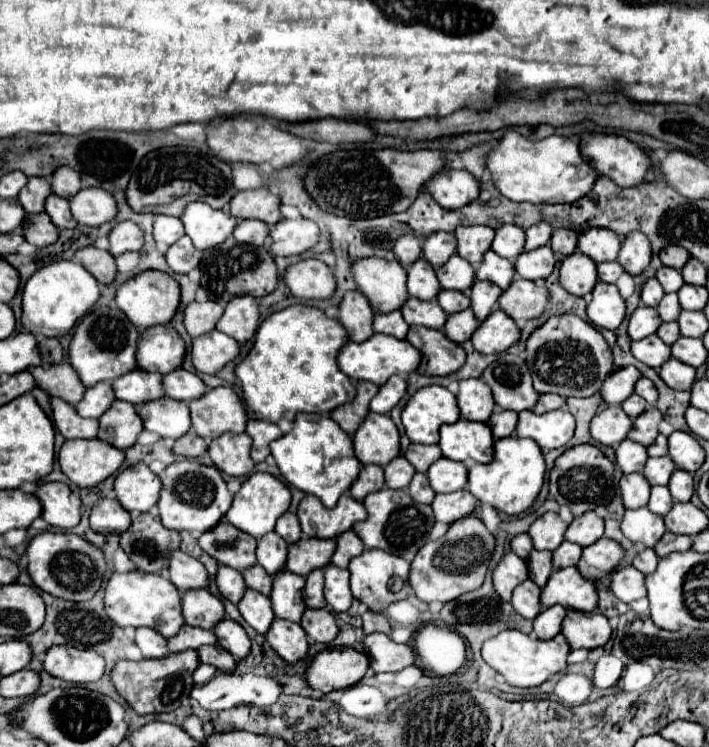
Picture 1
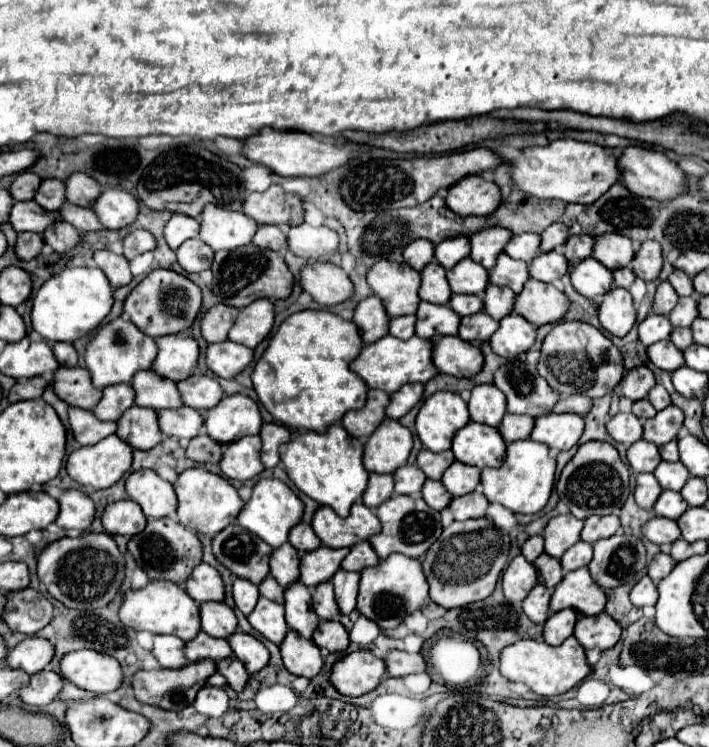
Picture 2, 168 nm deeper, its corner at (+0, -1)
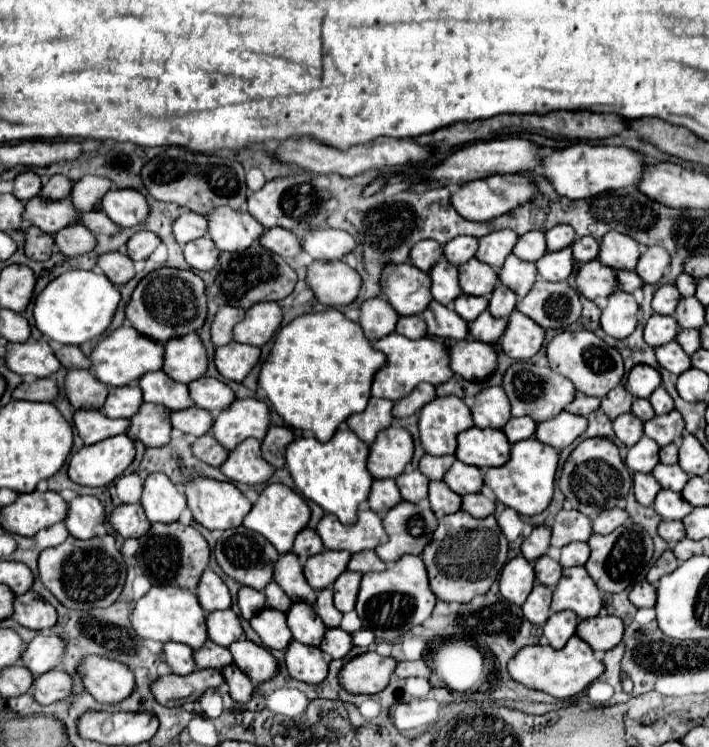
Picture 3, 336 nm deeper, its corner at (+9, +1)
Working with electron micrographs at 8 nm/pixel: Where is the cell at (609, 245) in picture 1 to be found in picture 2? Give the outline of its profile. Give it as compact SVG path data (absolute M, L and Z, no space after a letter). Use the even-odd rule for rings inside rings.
M604 233L594 239L592 257L600 261L604 267L608 267L610 271L618 267L626 267L634 257L632 241L618 233Z

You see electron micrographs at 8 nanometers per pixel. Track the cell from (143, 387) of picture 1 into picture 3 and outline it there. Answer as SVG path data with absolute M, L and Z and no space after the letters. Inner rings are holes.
M163 371L157 373L147 373L145 377L141 377L139 381L141 389L143 389L143 399L149 403L159 403L169 407L171 411L179 411L179 409L189 409L195 403L189 397L189 387L183 383L173 381L169 375L165 375Z

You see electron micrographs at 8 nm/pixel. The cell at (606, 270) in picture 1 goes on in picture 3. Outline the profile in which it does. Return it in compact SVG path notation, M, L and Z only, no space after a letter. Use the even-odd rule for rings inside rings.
M617 271L617 277L619 277L619 289L625 293L633 293L645 285L635 271Z

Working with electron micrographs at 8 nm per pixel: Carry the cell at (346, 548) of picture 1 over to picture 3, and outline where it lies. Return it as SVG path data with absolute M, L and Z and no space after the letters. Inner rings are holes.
M365 551L357 553L349 561L349 571L359 571L359 573L369 573L369 571L383 571L387 569L387 563L383 563L375 551Z

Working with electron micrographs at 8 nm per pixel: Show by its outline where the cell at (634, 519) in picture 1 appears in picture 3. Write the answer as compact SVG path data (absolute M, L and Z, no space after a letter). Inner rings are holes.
M661 521L659 525L659 535L665 541L681 541L685 537L685 527L681 521Z

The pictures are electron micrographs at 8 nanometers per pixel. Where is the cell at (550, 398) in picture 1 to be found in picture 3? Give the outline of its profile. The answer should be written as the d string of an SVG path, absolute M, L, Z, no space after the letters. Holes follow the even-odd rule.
M577 393L575 401L573 401L571 405L567 405L567 407L565 407L565 411L587 417L587 415L589 415L589 413L593 413L595 409L599 409L599 405L601 405L601 399L597 399L597 397L585 397L585 395Z

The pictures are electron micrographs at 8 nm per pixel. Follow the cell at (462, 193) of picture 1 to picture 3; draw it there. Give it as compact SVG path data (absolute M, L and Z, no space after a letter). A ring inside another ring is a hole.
M517 173L517 175L491 175L487 179L477 179L471 183L465 183L457 193L451 195L451 205L455 207L455 211L469 219L469 221L491 221L499 215L505 215L525 203L531 203L535 199L537 193L537 185L535 181L531 181L525 173Z

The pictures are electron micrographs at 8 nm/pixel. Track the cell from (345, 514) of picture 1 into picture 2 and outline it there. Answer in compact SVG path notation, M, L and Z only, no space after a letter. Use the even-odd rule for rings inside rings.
M354 503L346 519L338 519L330 507L318 507L312 517L312 529L328 547L352 547L380 531L380 521L364 503Z

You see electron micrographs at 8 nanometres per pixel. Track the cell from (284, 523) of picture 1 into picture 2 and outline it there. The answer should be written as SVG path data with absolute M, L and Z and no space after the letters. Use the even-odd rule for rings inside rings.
M298 523L292 527L290 535L288 535L288 541L300 551L300 553L306 553L306 551L312 551L316 547L320 547L320 539L314 535L312 527L308 523Z

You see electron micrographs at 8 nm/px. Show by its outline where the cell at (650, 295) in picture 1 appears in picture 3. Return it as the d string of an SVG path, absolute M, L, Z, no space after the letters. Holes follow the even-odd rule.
M663 285L653 295L653 311L659 315L673 315L677 309L677 303L681 299L681 293L675 289L675 285Z

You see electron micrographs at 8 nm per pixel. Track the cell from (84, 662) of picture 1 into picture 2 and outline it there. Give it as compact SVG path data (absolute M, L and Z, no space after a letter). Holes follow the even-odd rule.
M92 649L66 653L60 659L60 675L96 695L106 695L122 683L122 669L116 659Z

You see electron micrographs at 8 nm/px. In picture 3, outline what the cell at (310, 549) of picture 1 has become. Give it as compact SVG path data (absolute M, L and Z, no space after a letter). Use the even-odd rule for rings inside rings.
M329 551L319 553L317 557L309 557L309 561L303 567L307 583L319 593L333 585L337 577L347 569L347 563L351 559L351 553L345 551Z

